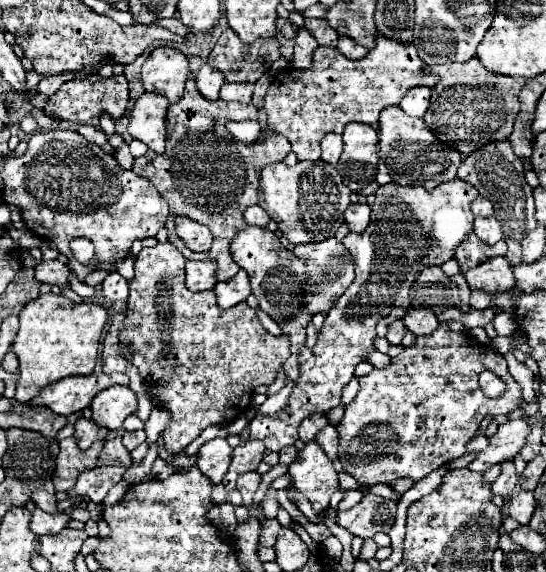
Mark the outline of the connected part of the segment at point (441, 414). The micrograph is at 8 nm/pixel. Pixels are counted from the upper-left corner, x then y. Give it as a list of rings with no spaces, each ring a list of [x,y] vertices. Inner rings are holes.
[[[441,323],[431,335],[417,337],[415,345],[393,357],[389,367],[375,369],[369,375],[359,377],[359,393],[349,405],[345,405],[345,415],[337,423],[339,461],[345,473],[355,477],[361,485],[391,483],[399,477],[411,477],[413,481],[419,481],[441,465],[459,459],[467,451],[469,439],[475,435],[479,423],[487,415],[507,415],[521,403],[521,387],[509,375],[505,357],[495,349],[477,343],[473,337],[447,331],[447,325]],[[485,369],[491,369],[507,383],[507,391],[503,397],[489,399],[479,389],[477,377]]]

